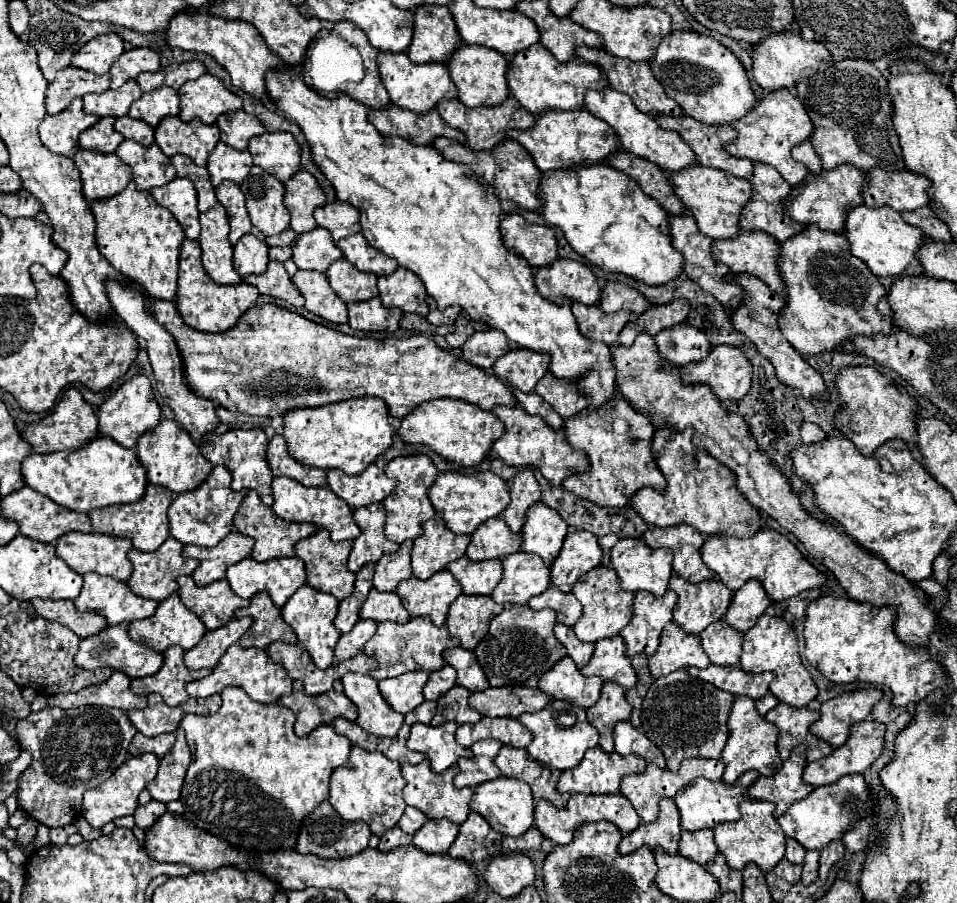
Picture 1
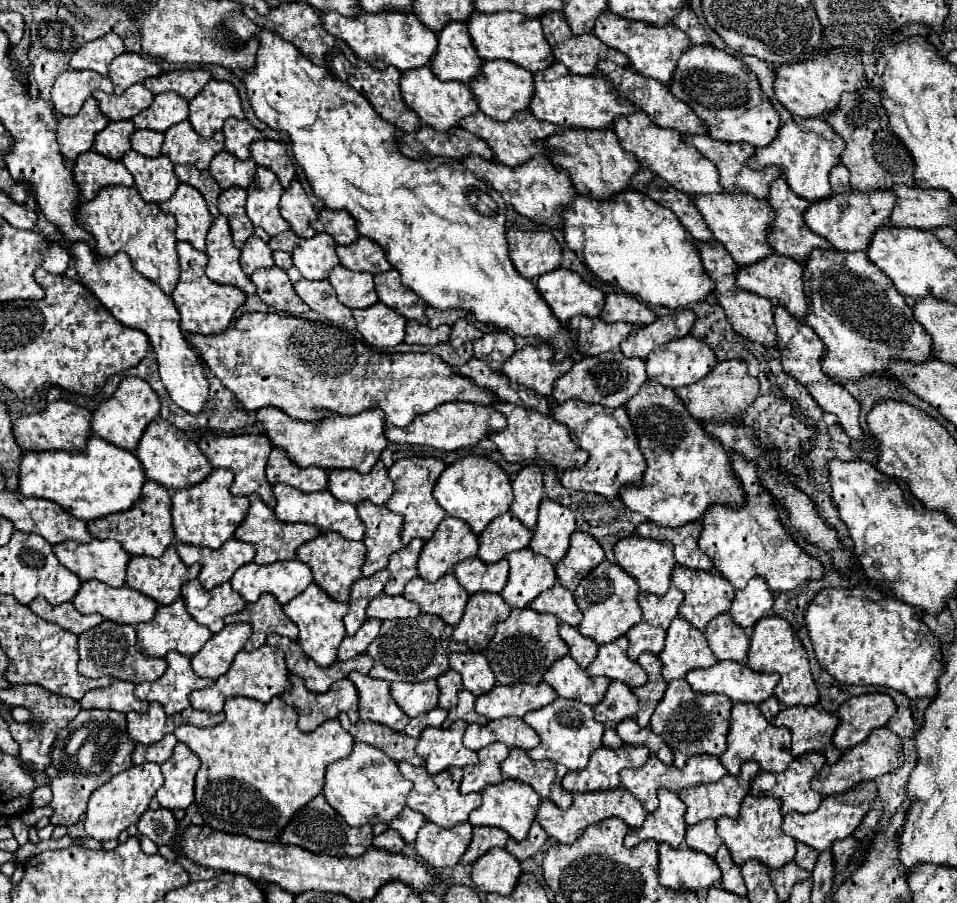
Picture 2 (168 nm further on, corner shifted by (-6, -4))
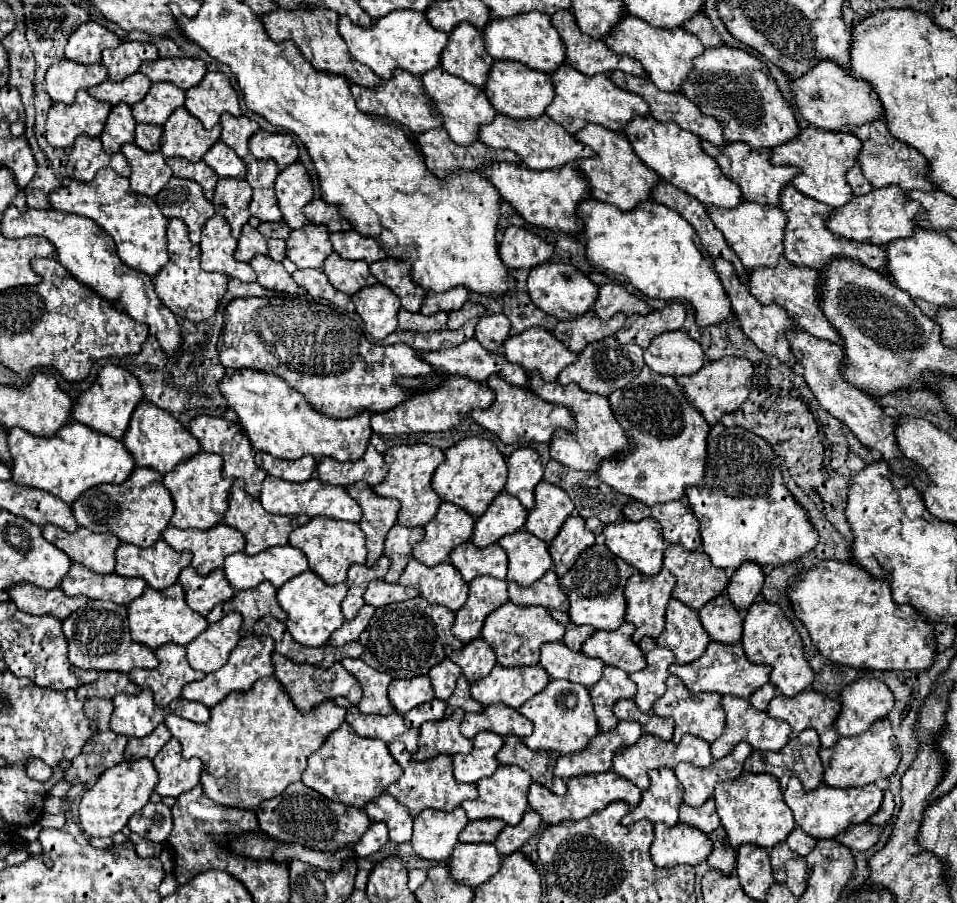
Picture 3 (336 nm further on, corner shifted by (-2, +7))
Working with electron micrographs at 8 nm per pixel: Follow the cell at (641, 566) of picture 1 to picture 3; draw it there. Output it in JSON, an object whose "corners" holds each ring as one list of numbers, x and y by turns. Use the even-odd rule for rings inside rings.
{"corners":[[653,519,643,521,619,521,609,523,603,529,605,545,611,553,625,559,629,565,633,565,637,571,645,575,655,575,663,567,663,551,667,547,661,525]]}

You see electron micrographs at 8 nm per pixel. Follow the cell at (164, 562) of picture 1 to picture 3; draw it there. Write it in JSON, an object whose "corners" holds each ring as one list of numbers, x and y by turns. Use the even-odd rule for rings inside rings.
{"corners":[[163,539,143,549,137,545,121,543,115,551,115,573,123,577,141,577,153,589,167,589,177,583,179,573,191,565,189,551,175,551]]}

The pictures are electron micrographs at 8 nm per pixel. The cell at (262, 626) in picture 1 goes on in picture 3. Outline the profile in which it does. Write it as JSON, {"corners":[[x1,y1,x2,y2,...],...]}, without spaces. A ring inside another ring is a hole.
{"corners":[[263,581,261,585,257,585,255,589,249,591,239,591,237,595,233,595,229,601,219,603,211,609,211,613,207,615,209,623,219,621,221,617,225,617,231,611,237,611,243,615,243,627,241,627,241,635,249,635,253,633,253,625,265,617,271,615,279,621,285,621,287,615,285,611,279,607,277,597,275,597,275,587,269,581]]}

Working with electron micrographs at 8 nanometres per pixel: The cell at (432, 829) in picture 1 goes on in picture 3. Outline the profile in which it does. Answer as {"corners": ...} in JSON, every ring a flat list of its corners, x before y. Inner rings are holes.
{"corners":[[457,807,451,813,425,809,415,819,411,845,419,857,429,861,445,861,457,843,457,835,467,823,469,819,463,807]]}

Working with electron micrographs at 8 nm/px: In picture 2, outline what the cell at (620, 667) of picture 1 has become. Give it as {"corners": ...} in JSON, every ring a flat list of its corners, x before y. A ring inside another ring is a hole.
{"corners":[[625,636,613,640,611,644,599,646,599,654,589,664,587,672,591,676,607,676,609,680,625,682,629,688,643,686,647,682,647,674,637,662,627,658,627,648,629,642]]}

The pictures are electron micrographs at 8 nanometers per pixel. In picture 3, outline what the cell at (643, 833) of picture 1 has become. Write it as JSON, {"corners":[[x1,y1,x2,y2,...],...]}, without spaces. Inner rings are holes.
{"corners":[[661,767,661,769,653,769,649,773,651,785,643,791,641,803,637,807,633,807,629,811,629,815,625,815,621,819,623,825,633,825,635,821,647,819,647,821,661,821,669,827,677,825,677,813,679,813,679,805,683,801,683,787,677,783,677,777,673,773,673,769,669,767]]}

